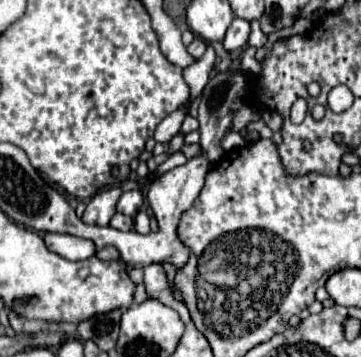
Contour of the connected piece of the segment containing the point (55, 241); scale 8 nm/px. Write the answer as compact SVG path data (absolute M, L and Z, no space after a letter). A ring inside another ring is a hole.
M47 233L43 239L49 251L69 261L83 261L95 255L95 243L89 239L81 239L75 235L61 235L61 233Z

